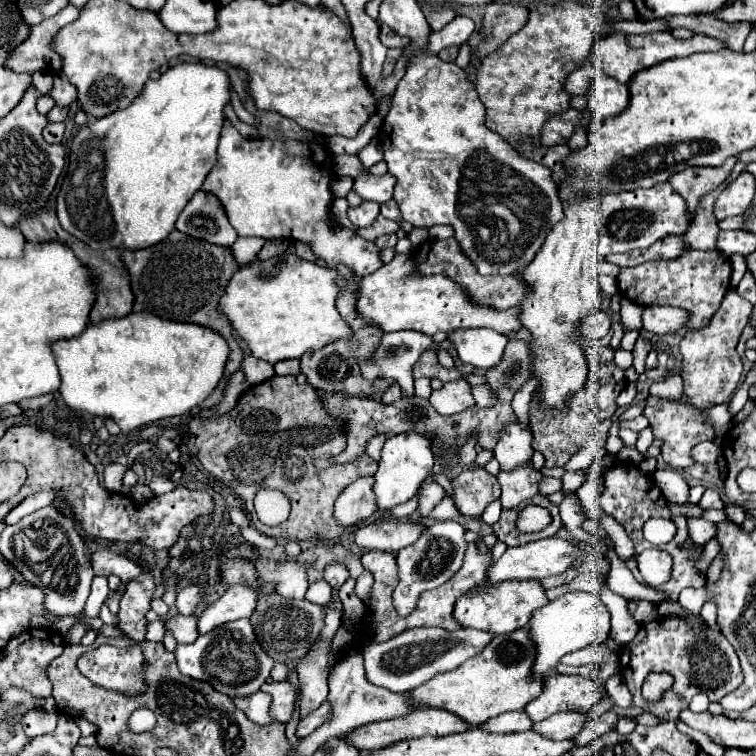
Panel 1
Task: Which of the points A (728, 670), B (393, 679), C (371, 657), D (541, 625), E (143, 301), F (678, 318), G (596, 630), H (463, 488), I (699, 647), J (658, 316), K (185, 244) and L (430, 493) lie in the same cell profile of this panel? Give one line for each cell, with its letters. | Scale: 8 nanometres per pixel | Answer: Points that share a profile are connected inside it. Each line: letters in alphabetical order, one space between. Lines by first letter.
A I
B C
D G
E K
F J
H
L

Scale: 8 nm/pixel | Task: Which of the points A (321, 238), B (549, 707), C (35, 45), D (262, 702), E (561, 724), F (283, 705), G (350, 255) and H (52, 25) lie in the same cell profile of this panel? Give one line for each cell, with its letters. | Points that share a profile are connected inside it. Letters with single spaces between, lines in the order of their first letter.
A G
B
C H
D
E
F

